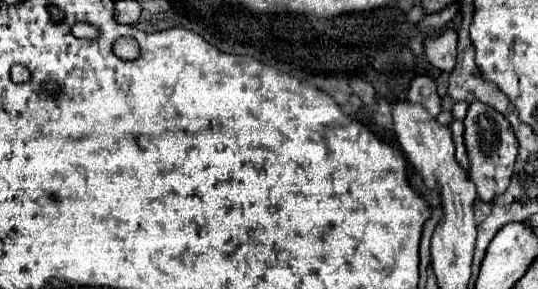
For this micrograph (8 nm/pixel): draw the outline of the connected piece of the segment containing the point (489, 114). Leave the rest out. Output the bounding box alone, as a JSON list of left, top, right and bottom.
[465,100,519,202]

